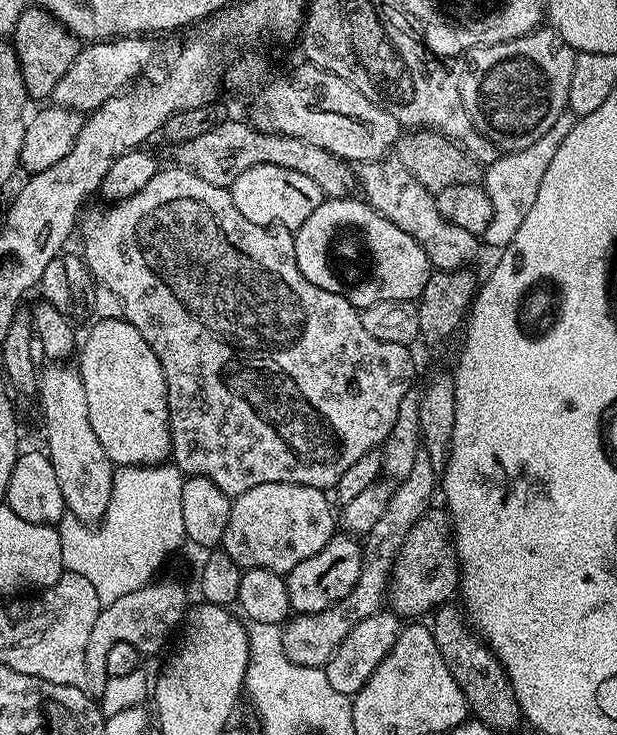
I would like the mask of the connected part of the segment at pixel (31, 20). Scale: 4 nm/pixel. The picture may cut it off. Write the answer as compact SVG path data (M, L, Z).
M37 6L25 7L14 26L10 43L20 63L24 85L33 101L47 101L51 97L54 86L58 86L58 78L70 70L82 47L81 41L58 18Z

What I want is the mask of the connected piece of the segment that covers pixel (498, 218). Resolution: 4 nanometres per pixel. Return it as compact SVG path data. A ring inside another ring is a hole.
M565 110L558 116L557 121L542 137L529 141L527 144L502 154L494 163L487 165L482 180L483 187L491 200L492 216L490 226L484 231L485 245L502 250L514 238L518 227L525 221L526 214L534 204L538 190L541 188L543 175L550 166L551 159L558 154L563 139L573 129L576 117L572 112Z

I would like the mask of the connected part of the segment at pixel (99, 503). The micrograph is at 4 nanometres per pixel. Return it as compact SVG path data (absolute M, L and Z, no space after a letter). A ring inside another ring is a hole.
M48 362L39 369L35 395L40 396L40 412L44 415L44 432L48 435L46 455L52 459L54 474L58 474L58 486L62 486L65 509L89 526L104 519L106 506L110 506L110 490L114 465L111 458L102 450L102 442L90 426L90 410L86 402L86 390L82 386L80 369L72 362Z

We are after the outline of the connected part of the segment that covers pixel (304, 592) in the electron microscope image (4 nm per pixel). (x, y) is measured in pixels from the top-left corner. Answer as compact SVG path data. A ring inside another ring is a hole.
M334 534L318 554L310 554L310 558L298 562L294 570L286 573L288 581L288 597L292 603L291 611L296 614L305 612L321 612L341 603L354 590L364 565L364 550L361 541L355 536Z

